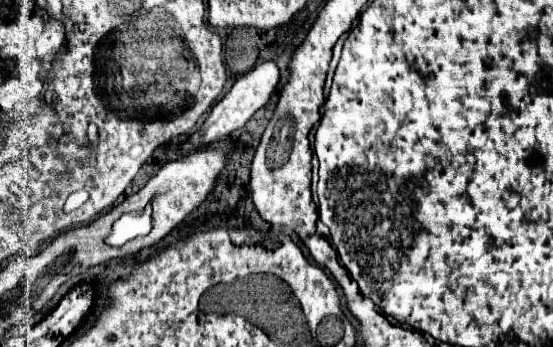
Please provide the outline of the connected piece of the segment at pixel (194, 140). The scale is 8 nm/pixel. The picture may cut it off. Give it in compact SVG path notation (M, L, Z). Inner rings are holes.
M275 61L259 63L259 65L253 67L249 73L245 73L243 77L239 77L239 79L235 81L235 85L231 87L229 95L225 95L225 97L211 109L211 113L209 113L207 121L203 123L203 127L191 135L191 139L183 145L183 149L185 149L185 151L191 151L191 149L195 149L195 147L203 147L203 145L215 143L215 141L223 139L225 135L229 135L231 131L241 129L241 127L251 119L251 115L253 115L257 109L261 109L261 107L269 101L269 97L271 97L271 93L275 91L279 79L281 79L281 71L279 71L279 67L277 67Z

